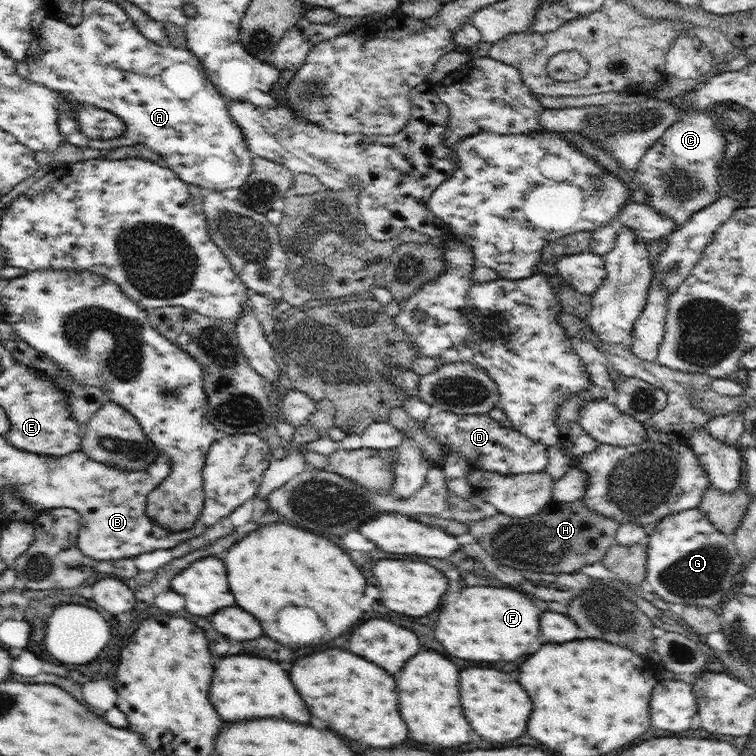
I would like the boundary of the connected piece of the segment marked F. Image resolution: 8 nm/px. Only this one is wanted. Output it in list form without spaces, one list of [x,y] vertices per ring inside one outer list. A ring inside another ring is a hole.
[[[468,586],[460,592],[460,598],[442,606],[436,622],[436,640],[446,648],[448,654],[476,660],[512,662],[528,654],[530,642],[540,634],[540,612],[524,594],[510,588],[490,586]]]

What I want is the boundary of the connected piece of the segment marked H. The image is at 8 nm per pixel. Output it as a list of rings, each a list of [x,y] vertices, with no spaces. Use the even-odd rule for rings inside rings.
[[[578,499],[575,501],[552,500],[540,512],[516,518],[498,512],[469,525],[469,535],[488,550],[504,566],[510,560],[520,560],[520,570],[534,570],[536,573],[560,574],[578,571],[584,564],[602,560],[615,543],[619,522],[598,514]]]

